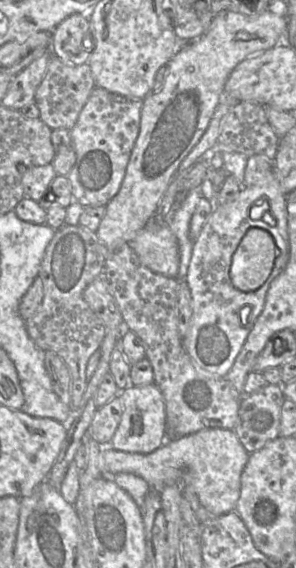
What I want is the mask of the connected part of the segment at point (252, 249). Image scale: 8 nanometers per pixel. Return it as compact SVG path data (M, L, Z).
M259 228L249 229L233 254L230 279L242 292L260 288L269 278L276 259L273 236Z

